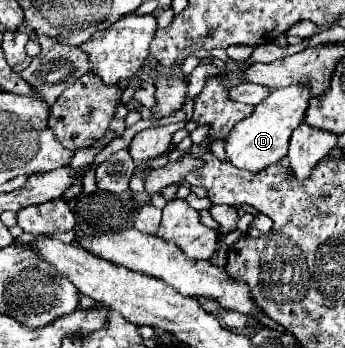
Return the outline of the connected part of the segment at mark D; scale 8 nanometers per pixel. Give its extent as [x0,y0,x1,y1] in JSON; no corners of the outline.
[225,85,313,173]

